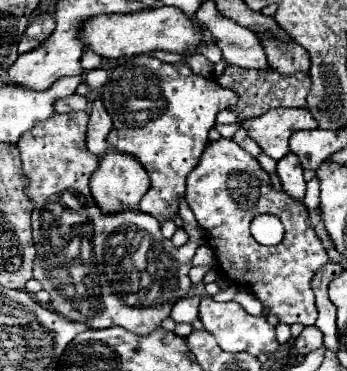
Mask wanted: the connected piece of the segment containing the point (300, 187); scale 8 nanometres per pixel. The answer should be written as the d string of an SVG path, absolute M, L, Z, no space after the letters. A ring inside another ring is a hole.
M290 152L288 156L284 156L284 158L278 162L276 172L278 172L278 176L280 176L282 190L284 190L288 196L292 196L294 200L302 200L302 198L304 198L304 192L306 192L306 182L304 182L304 176L302 176L300 160Z

